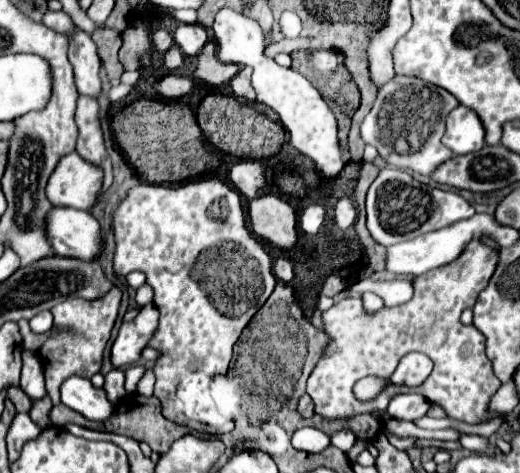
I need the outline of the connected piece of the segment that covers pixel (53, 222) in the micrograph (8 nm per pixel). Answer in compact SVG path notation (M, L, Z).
M51 208L51 214L47 214L47 240L59 256L93 260L101 254L99 222L87 210Z

